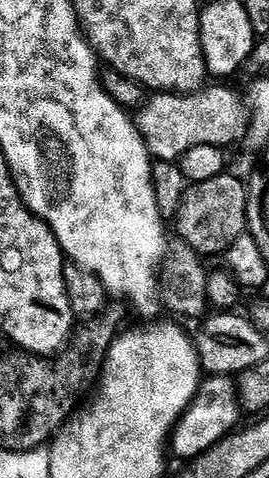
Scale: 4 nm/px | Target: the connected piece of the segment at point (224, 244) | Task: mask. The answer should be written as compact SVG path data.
M230 174L211 178L211 182L205 182L205 188L197 186L197 196L193 196L189 204L179 204L181 221L177 228L181 231L178 232L180 239L186 240L203 258L224 257L236 239L247 232L251 211L245 187L246 181Z

